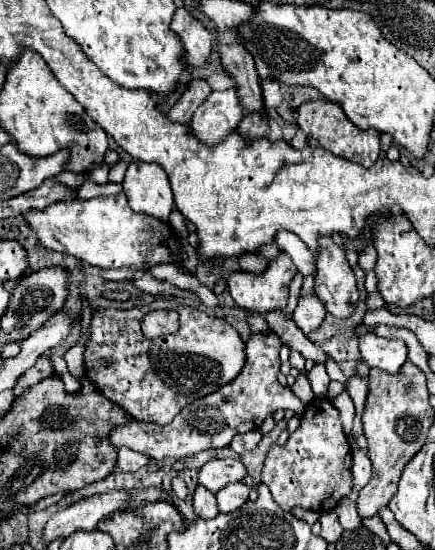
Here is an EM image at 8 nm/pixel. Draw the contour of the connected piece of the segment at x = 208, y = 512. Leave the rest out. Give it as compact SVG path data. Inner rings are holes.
M196 487L194 491L194 497L192 497L192 507L194 507L194 513L200 517L200 519L214 519L218 515L218 507L216 507L216 497L214 493L210 493L208 489L204 487Z

